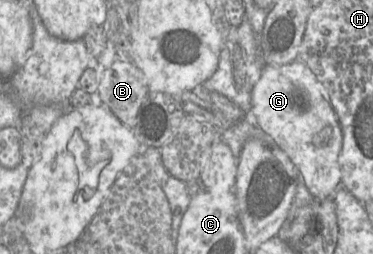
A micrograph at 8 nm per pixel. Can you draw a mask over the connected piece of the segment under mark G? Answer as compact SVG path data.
M300 60L283 66L265 65L251 91L251 116L255 124L271 136L299 170L315 199L331 198L341 187L339 154L343 134L327 91Z

